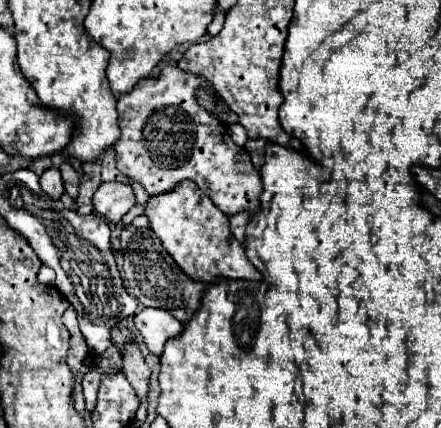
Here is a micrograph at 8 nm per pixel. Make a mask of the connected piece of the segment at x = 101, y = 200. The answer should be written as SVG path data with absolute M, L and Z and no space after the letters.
M102 182L94 194L92 204L102 218L118 224L122 216L136 204L136 198L134 198L134 190L130 184Z

